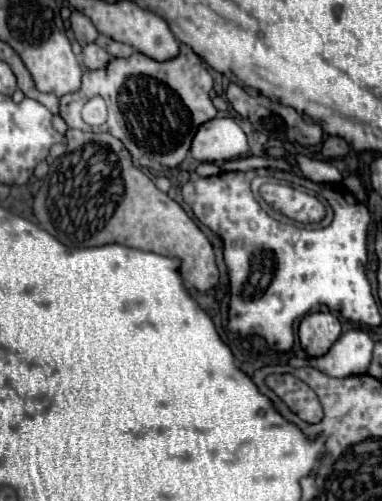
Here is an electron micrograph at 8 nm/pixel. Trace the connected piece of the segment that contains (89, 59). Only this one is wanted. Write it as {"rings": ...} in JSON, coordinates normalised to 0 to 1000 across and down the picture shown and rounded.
{"rings":[[[228,88],[228,92],[217,96],[217,128],[223,128],[233,140],[275,136],[285,124],[291,124],[291,112],[280,108],[280,100],[259,96],[254,88]]]}

